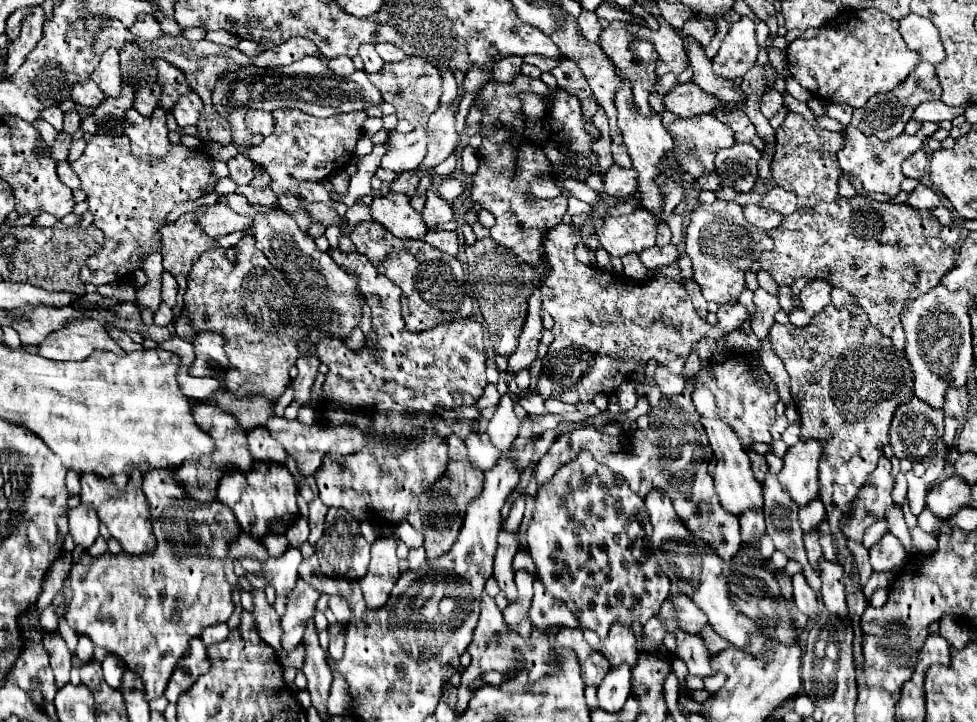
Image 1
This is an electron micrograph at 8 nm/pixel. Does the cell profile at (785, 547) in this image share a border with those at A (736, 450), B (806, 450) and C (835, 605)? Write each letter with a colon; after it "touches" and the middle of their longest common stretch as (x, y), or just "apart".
A: touches (763, 495)
B: touches (786, 492)
C: touches (821, 582)

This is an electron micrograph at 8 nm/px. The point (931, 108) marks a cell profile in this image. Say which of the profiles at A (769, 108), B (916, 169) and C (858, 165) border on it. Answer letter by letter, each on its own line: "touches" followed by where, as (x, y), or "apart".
A: apart
B: apart
C: touches (930, 121)

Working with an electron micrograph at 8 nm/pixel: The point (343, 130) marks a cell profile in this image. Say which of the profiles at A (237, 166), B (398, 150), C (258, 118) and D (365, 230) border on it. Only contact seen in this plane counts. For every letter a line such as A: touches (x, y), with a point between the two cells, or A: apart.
A: touches (248, 157)
B: apart
C: touches (273, 126)
D: apart

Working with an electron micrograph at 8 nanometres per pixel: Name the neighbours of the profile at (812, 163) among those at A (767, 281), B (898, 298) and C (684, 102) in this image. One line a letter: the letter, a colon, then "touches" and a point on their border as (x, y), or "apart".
A: apart
B: touches (816, 205)
C: apart

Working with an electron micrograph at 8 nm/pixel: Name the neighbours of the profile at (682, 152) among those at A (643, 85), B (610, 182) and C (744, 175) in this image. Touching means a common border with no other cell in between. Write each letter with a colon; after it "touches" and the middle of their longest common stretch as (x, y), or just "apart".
A: apart
B: apart
C: touches (717, 152)

